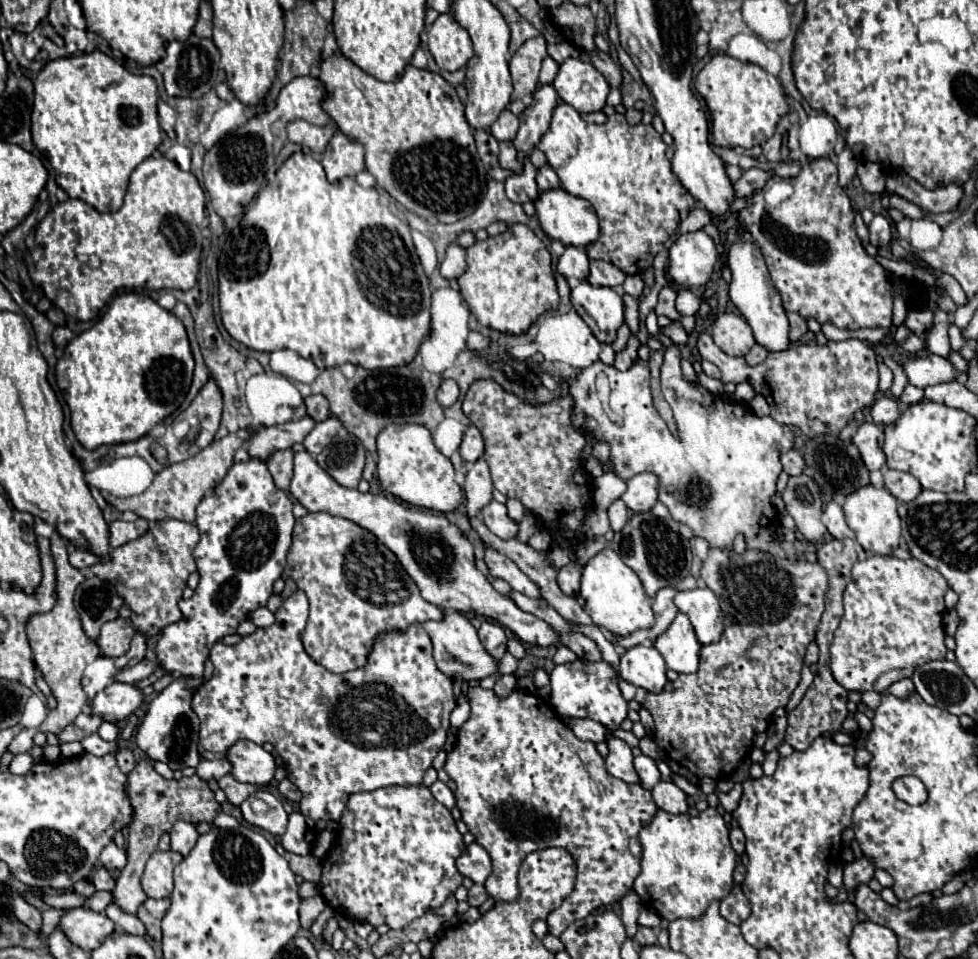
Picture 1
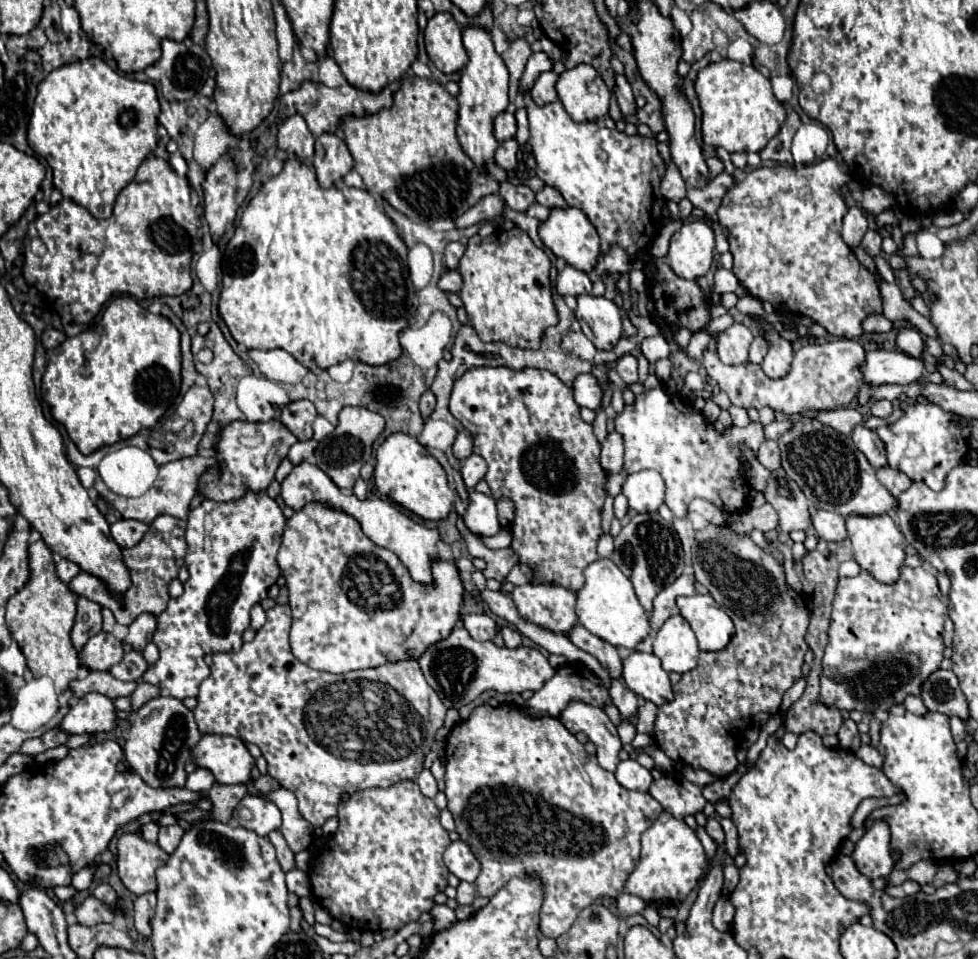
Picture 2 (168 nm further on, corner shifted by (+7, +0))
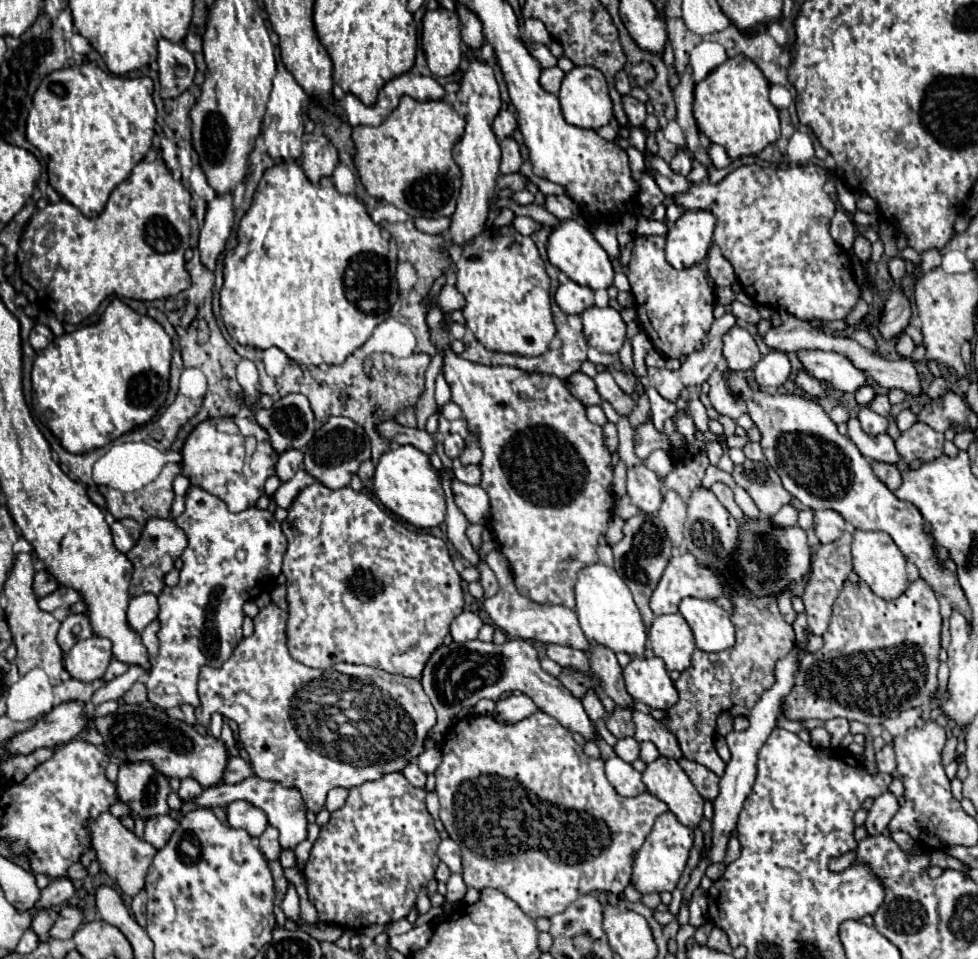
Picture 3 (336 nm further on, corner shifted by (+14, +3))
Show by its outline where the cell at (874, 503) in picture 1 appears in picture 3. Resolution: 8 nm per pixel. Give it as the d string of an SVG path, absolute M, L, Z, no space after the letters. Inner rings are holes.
M854 530L852 538L852 564L854 572L860 576L864 584L872 588L874 594L878 594L884 600L894 600L904 592L908 586L908 576L906 576L906 558L896 548L896 542L890 538L886 532L864 532L864 530Z

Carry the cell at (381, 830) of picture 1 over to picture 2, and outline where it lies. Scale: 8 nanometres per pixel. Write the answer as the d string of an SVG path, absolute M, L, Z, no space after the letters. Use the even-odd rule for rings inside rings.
M401 781L401 783L395 783L387 789L363 789L363 791L357 791L351 795L351 799L347 803L341 803L339 805L339 827L335 831L335 835L327 841L327 847L325 851L319 855L315 867L311 869L309 873L309 879L311 879L311 893L313 893L313 899L325 907L333 919L341 921L347 929L355 929L355 931L385 931L385 929L395 929L399 931L403 925L407 925L409 921L417 921L421 913L429 911L433 907L433 897L441 891L445 891L447 887L447 877L449 877L449 869L445 867L443 869L443 851L449 847L451 839L449 839L449 833L441 827L439 823L439 809L435 807L433 799L427 799L419 787L415 787L415 781Z

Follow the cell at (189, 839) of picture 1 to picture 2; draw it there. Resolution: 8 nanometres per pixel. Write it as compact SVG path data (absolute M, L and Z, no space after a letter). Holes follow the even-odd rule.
M179 825L161 827L161 829L159 829L159 839L157 839L157 843L159 843L159 847L161 847L163 851L173 853L173 851L175 851L175 847L179 845L179 841L181 841L183 833L185 833L185 831L183 831Z

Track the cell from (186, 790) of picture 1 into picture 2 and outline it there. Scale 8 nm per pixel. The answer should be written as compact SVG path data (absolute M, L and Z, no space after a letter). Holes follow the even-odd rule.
M91 895L75 907L75 921L79 925L91 927L97 923L113 923L113 919L115 919L113 911L109 911L109 907L99 899L91 899Z

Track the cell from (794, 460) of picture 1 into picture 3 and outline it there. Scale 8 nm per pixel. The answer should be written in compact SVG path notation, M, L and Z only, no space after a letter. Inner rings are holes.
M750 442L744 446L744 454L748 460L754 460L754 462L764 462L764 452L762 452L762 446L758 442Z

